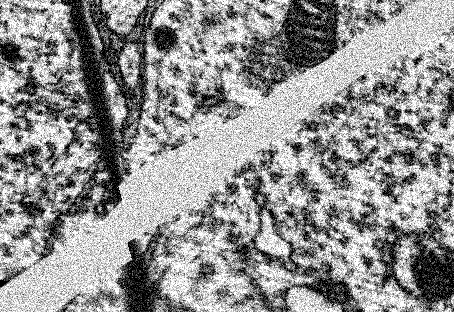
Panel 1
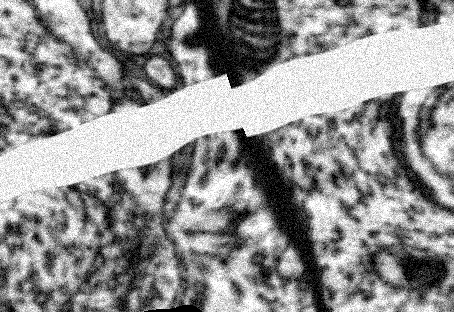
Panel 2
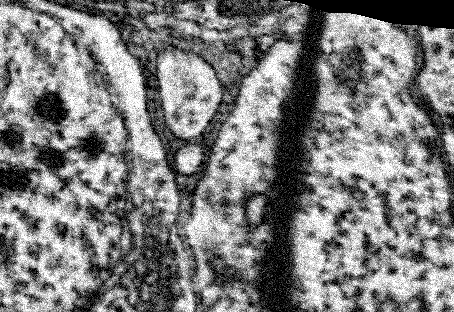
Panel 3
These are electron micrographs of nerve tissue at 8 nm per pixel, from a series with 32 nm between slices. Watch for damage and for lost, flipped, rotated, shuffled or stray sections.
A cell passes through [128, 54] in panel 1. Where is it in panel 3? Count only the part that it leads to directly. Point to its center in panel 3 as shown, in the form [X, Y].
[189, 154]

